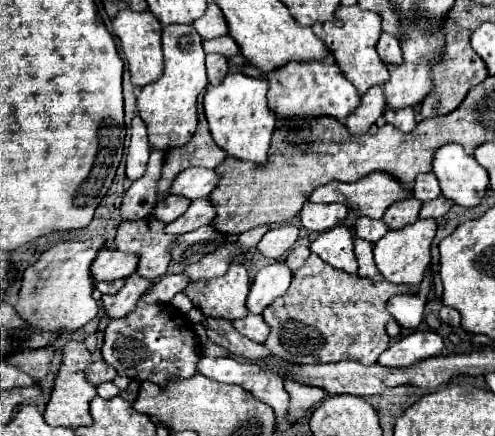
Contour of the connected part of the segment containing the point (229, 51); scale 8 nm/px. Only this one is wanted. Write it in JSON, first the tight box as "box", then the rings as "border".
{"box":[204,36,240,58],"border":[[[222,36],[222,38],[216,38],[216,40],[204,42],[204,52],[216,52],[216,54],[222,54],[226,58],[232,58],[232,56],[240,54],[240,48],[230,36]]]}

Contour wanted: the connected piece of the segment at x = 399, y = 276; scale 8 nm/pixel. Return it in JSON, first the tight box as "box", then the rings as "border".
{"box":[374,220,436,292],"border":[[[418,220],[402,230],[390,230],[384,238],[380,238],[374,244],[374,258],[378,270],[384,274],[384,278],[392,284],[406,284],[412,286],[410,292],[420,290],[420,282],[424,278],[426,268],[430,266],[430,244],[436,236],[436,222],[434,220]]]}

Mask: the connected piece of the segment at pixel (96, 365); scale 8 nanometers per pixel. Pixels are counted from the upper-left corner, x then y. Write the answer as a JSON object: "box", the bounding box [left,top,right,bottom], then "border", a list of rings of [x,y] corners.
{"box":[84,360,118,386],"border":[[[100,360],[100,362],[92,362],[90,366],[86,366],[84,374],[86,374],[86,380],[88,380],[88,382],[92,382],[94,386],[98,386],[98,384],[102,384],[102,382],[114,380],[118,372]]]}

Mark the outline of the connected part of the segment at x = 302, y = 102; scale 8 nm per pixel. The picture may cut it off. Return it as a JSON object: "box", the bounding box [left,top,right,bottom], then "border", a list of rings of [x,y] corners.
{"box":[242,54,360,122],"border":[[[328,54],[324,60],[288,62],[286,66],[274,72],[268,72],[268,74],[260,72],[252,64],[248,64],[242,72],[246,76],[266,78],[270,82],[268,108],[282,122],[292,120],[292,118],[318,118],[318,116],[330,116],[336,120],[344,120],[360,104],[360,96],[356,94],[356,88],[344,78],[340,68],[332,60],[332,54]]]}

